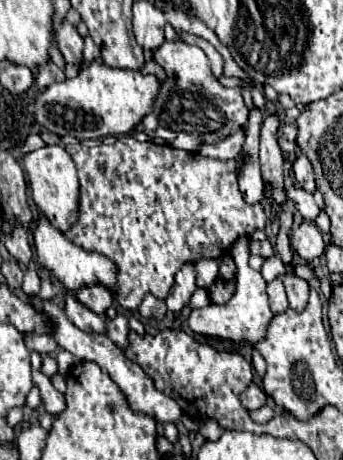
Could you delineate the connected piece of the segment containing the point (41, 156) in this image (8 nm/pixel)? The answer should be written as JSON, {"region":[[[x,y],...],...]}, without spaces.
{"region":[[[43,146],[23,156],[23,170],[27,174],[31,196],[41,210],[41,214],[55,226],[57,230],[65,232],[77,220],[77,202],[79,202],[79,180],[77,170],[71,156],[65,152],[63,146]]]}

